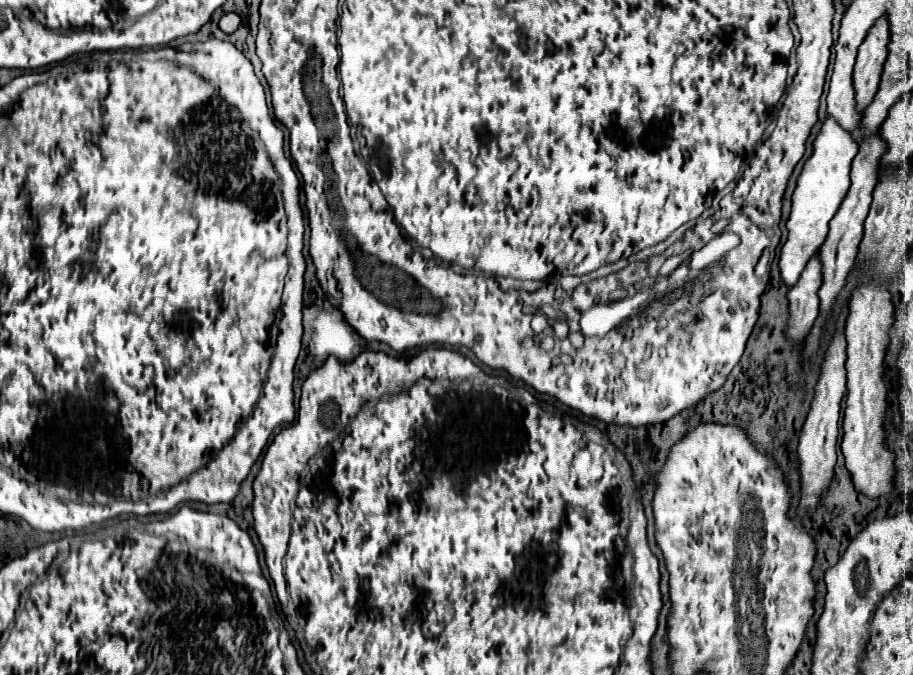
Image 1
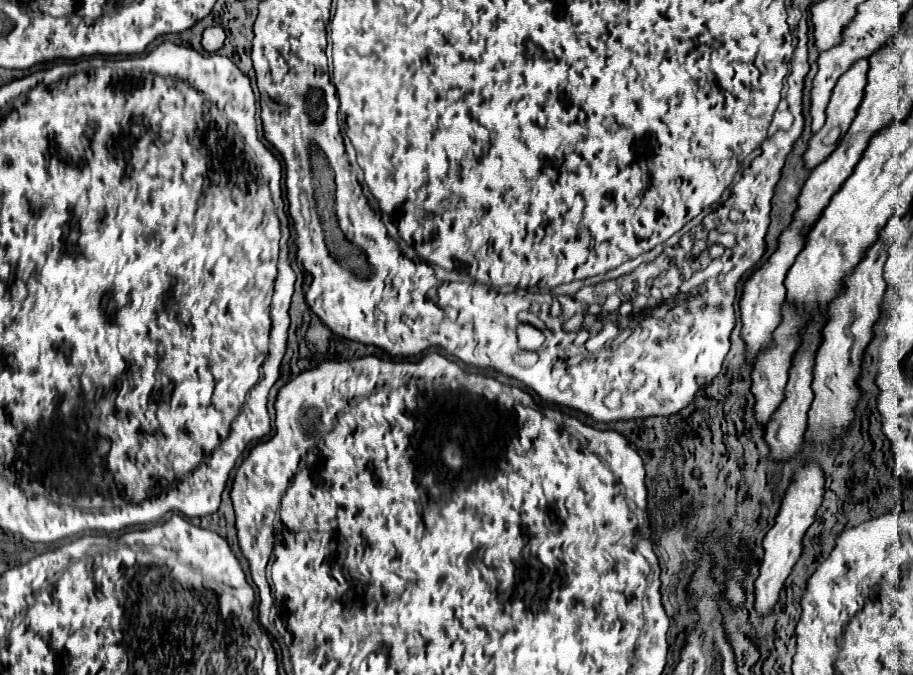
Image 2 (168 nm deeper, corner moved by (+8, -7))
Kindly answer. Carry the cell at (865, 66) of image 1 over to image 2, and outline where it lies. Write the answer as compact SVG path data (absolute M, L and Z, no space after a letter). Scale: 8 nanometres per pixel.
M858 60L834 86L832 90L832 96L830 96L830 102L826 106L826 122L824 126L812 134L812 138L808 140L808 150L804 152L804 166L806 170L814 170L820 162L824 162L838 146L838 140L848 132L854 116L856 116L856 110L862 102L862 96L864 96L864 84L866 84L866 72L868 72L868 60Z

